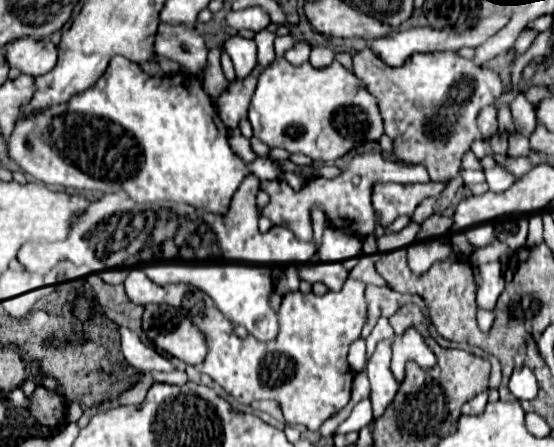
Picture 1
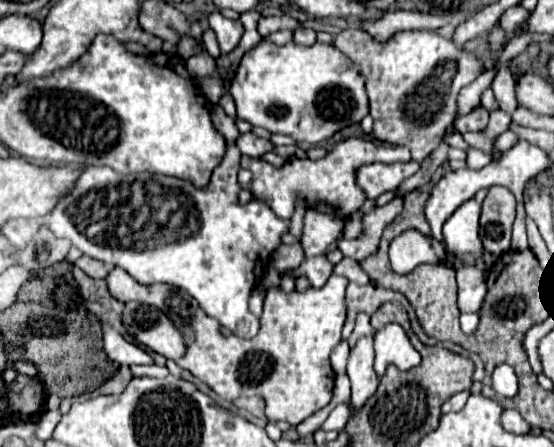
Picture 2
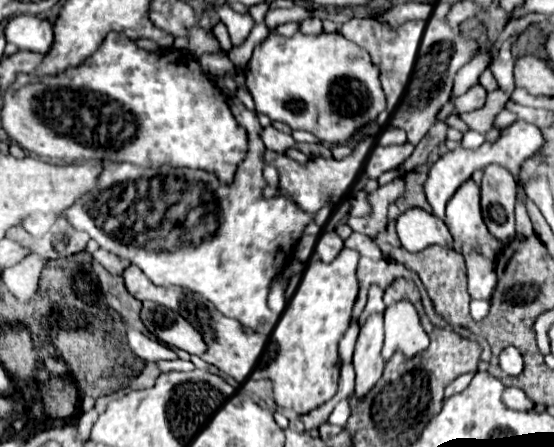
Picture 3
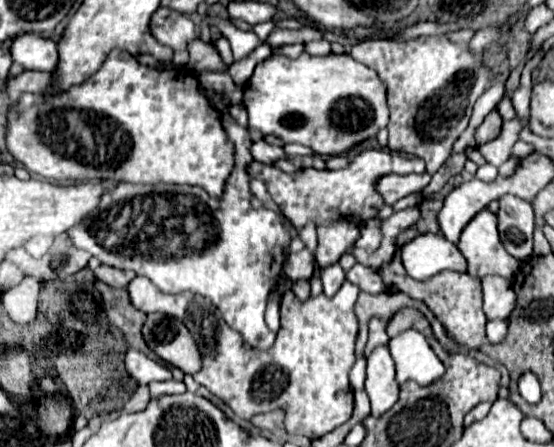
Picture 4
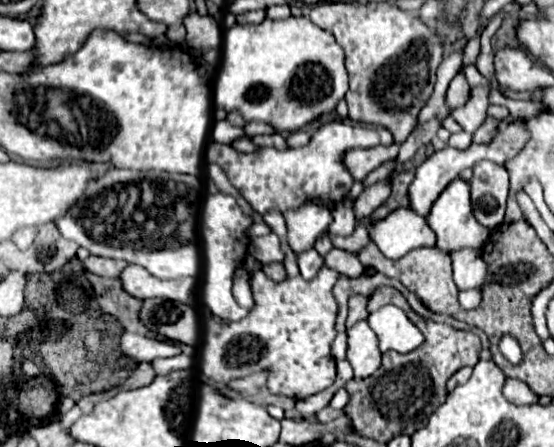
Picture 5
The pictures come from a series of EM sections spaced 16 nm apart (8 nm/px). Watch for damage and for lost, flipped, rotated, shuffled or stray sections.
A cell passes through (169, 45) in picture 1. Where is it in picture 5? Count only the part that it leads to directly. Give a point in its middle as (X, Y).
(165, 5)

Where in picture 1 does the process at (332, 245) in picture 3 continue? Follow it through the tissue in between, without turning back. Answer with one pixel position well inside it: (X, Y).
(333, 274)

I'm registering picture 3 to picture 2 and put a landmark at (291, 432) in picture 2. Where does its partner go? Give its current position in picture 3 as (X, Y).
(298, 423)

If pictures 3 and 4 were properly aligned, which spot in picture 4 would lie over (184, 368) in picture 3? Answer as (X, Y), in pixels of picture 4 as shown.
(175, 390)

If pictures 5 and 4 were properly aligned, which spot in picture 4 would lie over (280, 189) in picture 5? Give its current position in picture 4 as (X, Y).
(317, 206)

